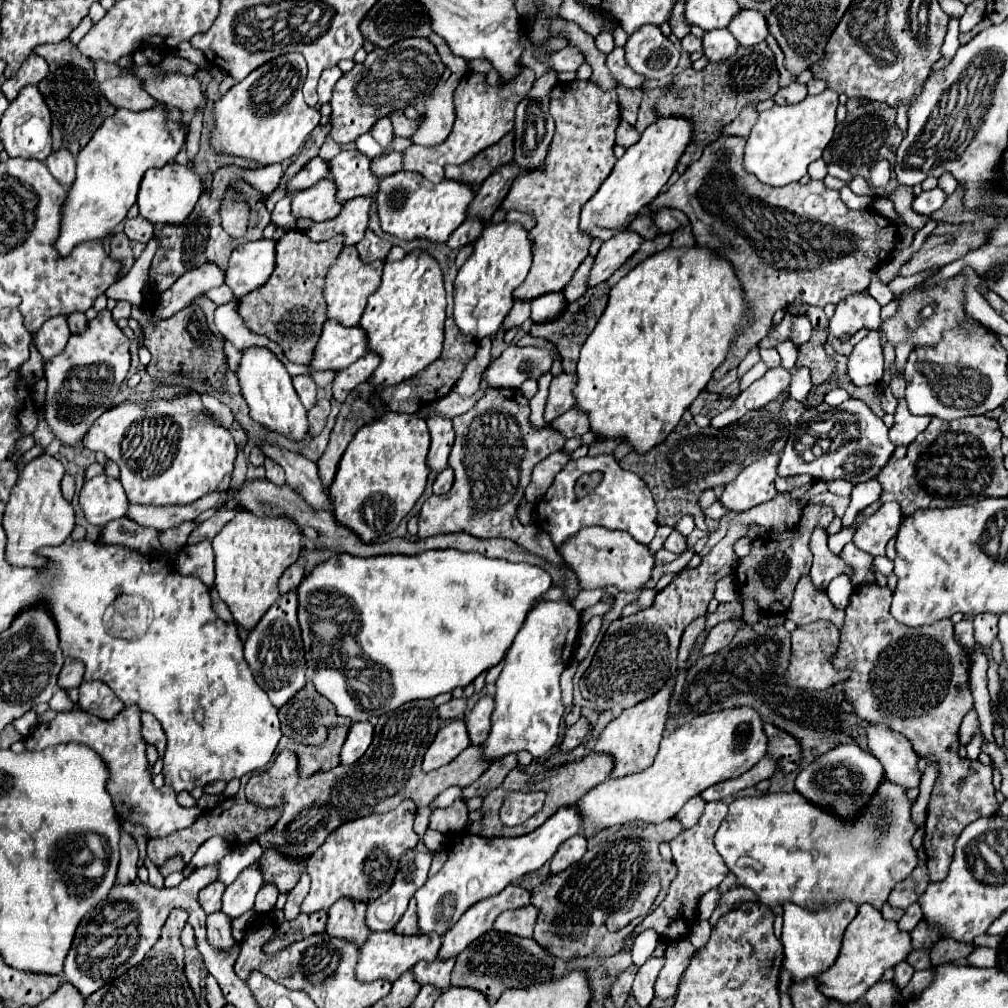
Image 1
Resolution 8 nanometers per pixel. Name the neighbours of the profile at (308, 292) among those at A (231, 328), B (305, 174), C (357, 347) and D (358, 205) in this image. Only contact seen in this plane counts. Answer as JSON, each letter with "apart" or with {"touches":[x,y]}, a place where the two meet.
{"A":{"touches":[256,333]},"B":"apart","C":{"touches":[317,342]},"D":{"touches":[325,240]}}

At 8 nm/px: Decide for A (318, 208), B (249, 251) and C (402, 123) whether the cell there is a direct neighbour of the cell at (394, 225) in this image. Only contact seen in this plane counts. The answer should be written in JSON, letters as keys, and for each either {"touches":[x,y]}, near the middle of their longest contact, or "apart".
{"A":"apart","B":"apart","C":"apart"}

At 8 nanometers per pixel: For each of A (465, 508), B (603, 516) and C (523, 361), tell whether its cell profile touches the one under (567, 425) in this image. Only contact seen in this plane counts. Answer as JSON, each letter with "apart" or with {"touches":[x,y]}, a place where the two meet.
{"A":{"touches":[558,430]},"B":"apart","C":"apart"}

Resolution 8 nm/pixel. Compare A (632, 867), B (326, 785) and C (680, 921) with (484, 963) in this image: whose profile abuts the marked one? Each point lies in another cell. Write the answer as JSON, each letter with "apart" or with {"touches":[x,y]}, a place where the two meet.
{"A":{"touches":[543,947]},"B":"apart","C":"apart"}

